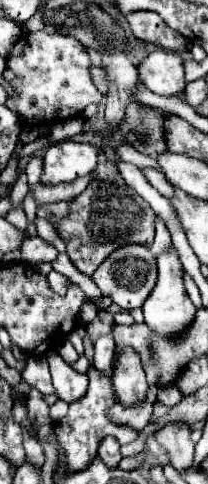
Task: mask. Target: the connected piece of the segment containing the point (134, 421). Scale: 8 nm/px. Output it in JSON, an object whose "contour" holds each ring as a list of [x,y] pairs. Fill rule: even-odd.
{"contour":[[[119,402],[115,406],[111,406],[107,418],[113,422],[113,424],[119,424],[119,426],[127,426],[131,430],[143,430],[147,424],[149,424],[149,418],[153,414],[153,404],[151,402],[143,402],[141,406],[133,406],[133,408],[125,408],[121,406]]]}

